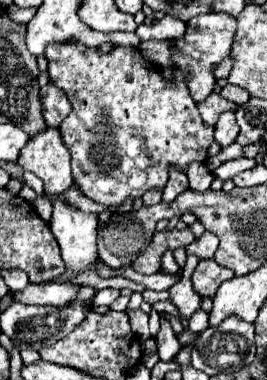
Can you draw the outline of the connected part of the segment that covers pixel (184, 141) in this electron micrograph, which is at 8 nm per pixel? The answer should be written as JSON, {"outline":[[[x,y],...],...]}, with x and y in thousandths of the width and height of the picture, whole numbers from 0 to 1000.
{"outline":[[[258,105],[258,111],[236,111],[236,116],[176,116],[169,121],[169,147],[184,158],[191,216],[206,226],[221,226],[228,237],[243,237],[243,247],[266,268],[266,295],[228,321],[221,342],[228,342],[228,363],[236,363],[236,374],[258,389],[266,416],[273,416],[273,489],[288,500],[303,500],[303,511],[318,511],[326,521],[341,521],[341,526],[356,526],[363,537],[386,537],[386,542],[446,542],[453,532],[468,532],[468,521],[513,526],[566,495],[610,495],[618,479],[625,479],[625,447],[633,447],[640,432],[670,437],[678,447],[700,447],[708,426],[723,426],[723,421],[730,426],[768,426],[775,421],[775,389],[805,368],[798,363],[798,337],[760,326],[760,316],[745,305],[745,289],[738,289],[730,268],[715,263],[715,253],[700,242],[700,221],[685,221],[685,195],[670,184],[655,189],[655,216],[633,221],[633,216],[610,211],[603,189],[566,163],[551,163],[551,153],[528,142],[521,126],[423,126],[416,137],[371,137],[363,126],[326,126],[326,121],[311,121],[303,111],[281,111],[281,105]]]}

